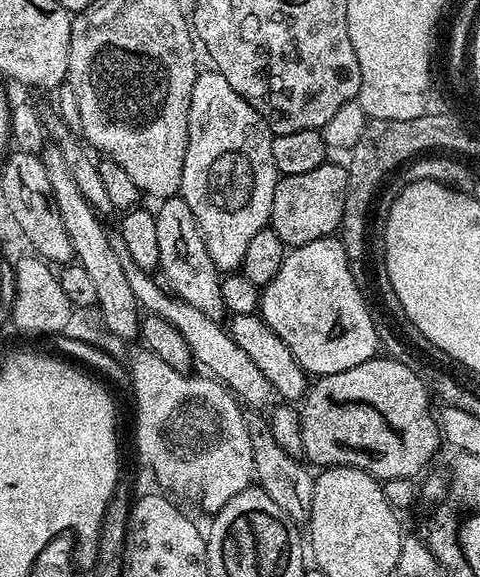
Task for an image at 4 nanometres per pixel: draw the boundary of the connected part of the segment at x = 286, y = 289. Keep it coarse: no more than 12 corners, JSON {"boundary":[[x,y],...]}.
{"boundary":[[340,238],[294,247],[259,314],[310,376],[379,351]]}

